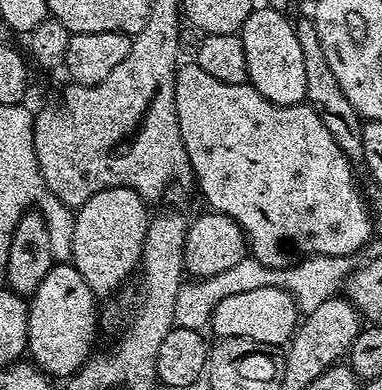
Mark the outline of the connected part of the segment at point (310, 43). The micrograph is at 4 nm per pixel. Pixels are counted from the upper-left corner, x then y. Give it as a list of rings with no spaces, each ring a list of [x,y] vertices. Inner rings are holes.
[[[313,18],[297,20],[294,23],[296,41],[300,41],[300,53],[304,53],[304,81],[306,82],[305,102],[324,121],[328,133],[332,133],[332,141],[340,145],[340,149],[351,161],[362,157],[362,125],[363,120],[352,109],[348,97],[344,97],[344,89],[340,89],[340,81],[336,81],[336,73],[328,66],[328,57],[324,57],[324,45],[320,45],[320,33],[316,33]]]

